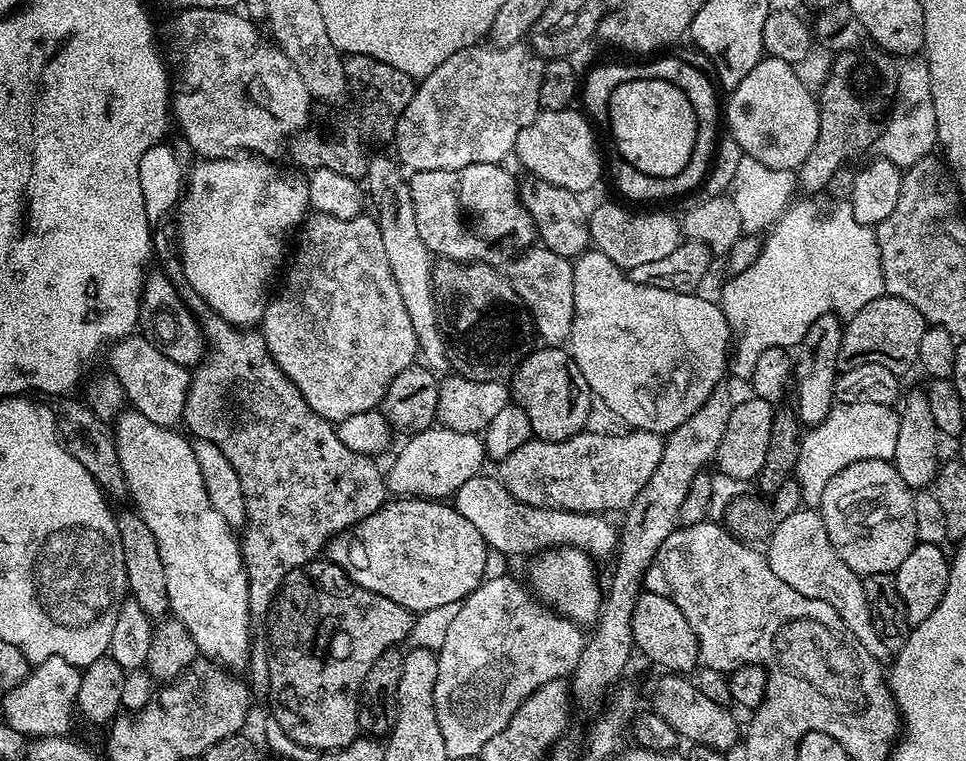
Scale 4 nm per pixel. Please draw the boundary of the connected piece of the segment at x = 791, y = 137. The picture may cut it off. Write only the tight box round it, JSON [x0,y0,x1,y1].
[726,55,820,172]

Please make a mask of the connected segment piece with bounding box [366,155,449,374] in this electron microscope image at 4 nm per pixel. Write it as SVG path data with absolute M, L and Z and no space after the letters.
M373 155L368 162L366 192L376 203L375 219L380 226L382 246L386 246L386 262L390 262L390 270L394 274L394 282L398 282L398 290L402 294L402 302L406 314L410 314L410 326L414 326L416 335L416 351L419 363L437 374L449 371L447 342L440 333L440 319L436 313L436 303L432 297L432 266L434 257L428 251L426 242L422 242L422 234L418 234L418 222L414 222L414 202L410 198L410 190L401 165L391 155Z

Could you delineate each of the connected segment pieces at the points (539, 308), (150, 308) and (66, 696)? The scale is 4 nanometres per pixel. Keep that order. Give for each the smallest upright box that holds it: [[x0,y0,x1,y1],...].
[[506,246,574,346],[139,270,206,370],[2,658,81,738]]

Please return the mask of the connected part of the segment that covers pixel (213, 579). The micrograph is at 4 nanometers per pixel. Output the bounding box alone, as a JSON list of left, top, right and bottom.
[114,410,252,670]

